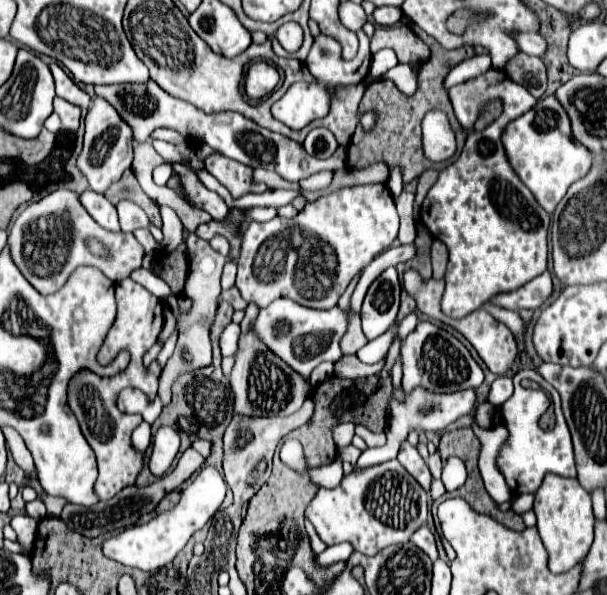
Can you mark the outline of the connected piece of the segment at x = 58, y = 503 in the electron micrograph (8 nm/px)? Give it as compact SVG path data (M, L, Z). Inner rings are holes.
M44 494L44 504L46 504L46 508L48 508L48 516L60 516L60 512L62 512L62 506L66 504L66 500L64 498L50 498L48 494Z

